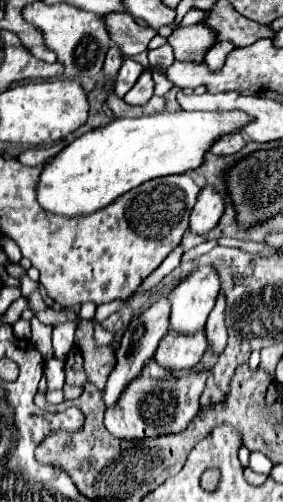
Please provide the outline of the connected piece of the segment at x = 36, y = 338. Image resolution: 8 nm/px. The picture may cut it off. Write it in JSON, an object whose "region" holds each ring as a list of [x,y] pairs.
{"region":[[[31,319],[31,329],[33,329],[33,335],[31,335],[31,341],[33,345],[37,347],[37,351],[43,355],[43,359],[51,359],[53,357],[53,347],[51,347],[51,331],[53,327],[51,325],[45,325],[41,323],[39,319]]]}

